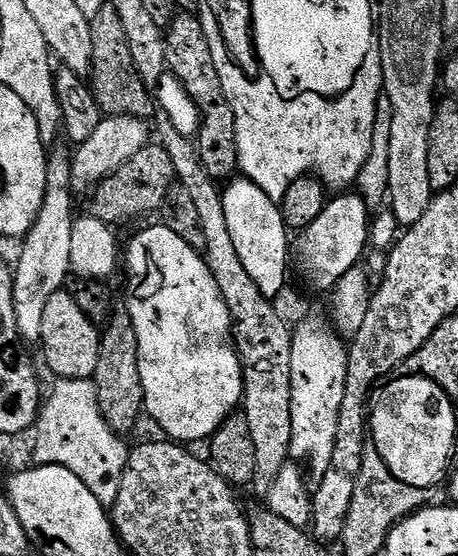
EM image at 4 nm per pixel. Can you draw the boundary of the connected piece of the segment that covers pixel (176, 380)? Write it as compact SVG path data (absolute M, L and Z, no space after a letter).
M162 225L147 227L140 235L132 237L131 244L125 247L125 267L126 263L128 299L125 310L131 314L137 333L146 414L155 418L168 440L183 445L192 445L198 439L210 440L243 402L243 367L234 346L230 342L223 343L223 335L230 336L233 327L225 321L228 314L221 289L217 289L217 281L213 281L206 258L181 241L173 229Z

